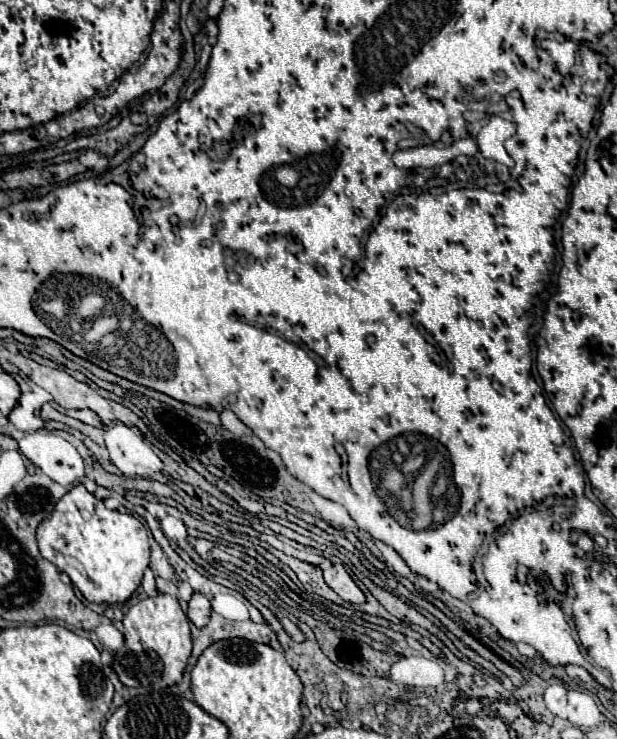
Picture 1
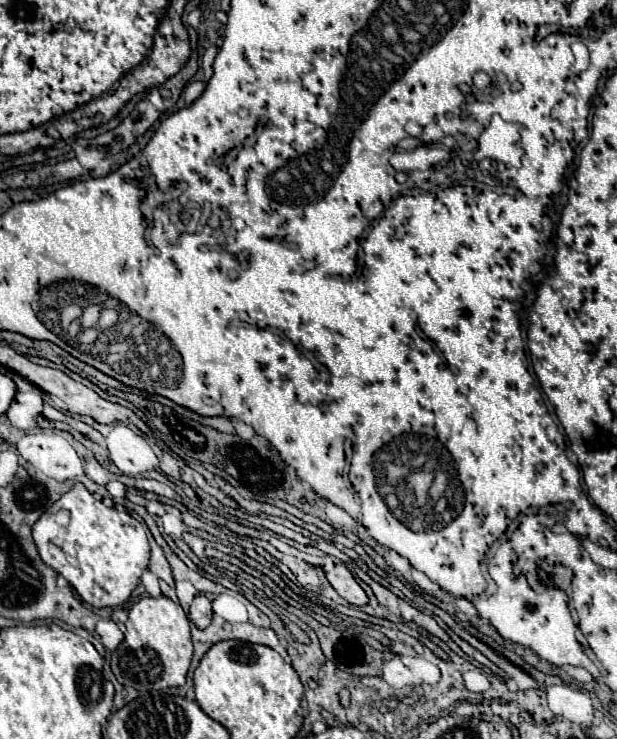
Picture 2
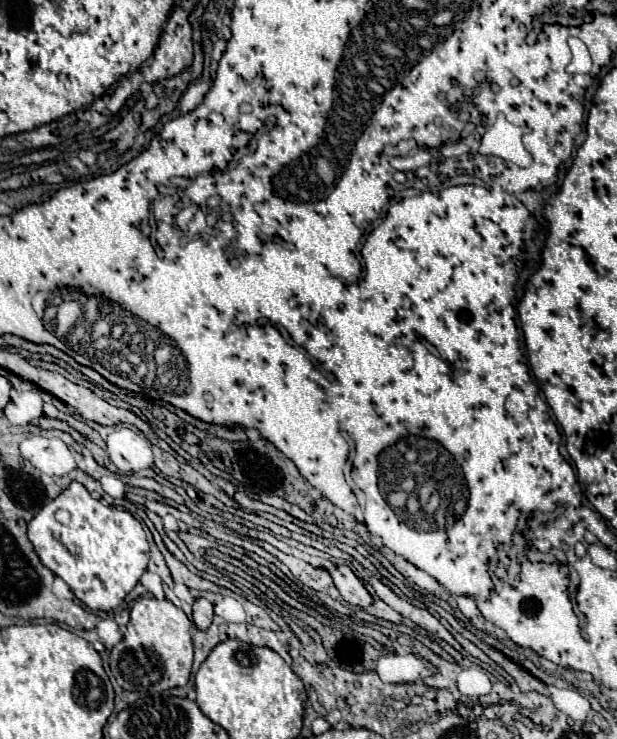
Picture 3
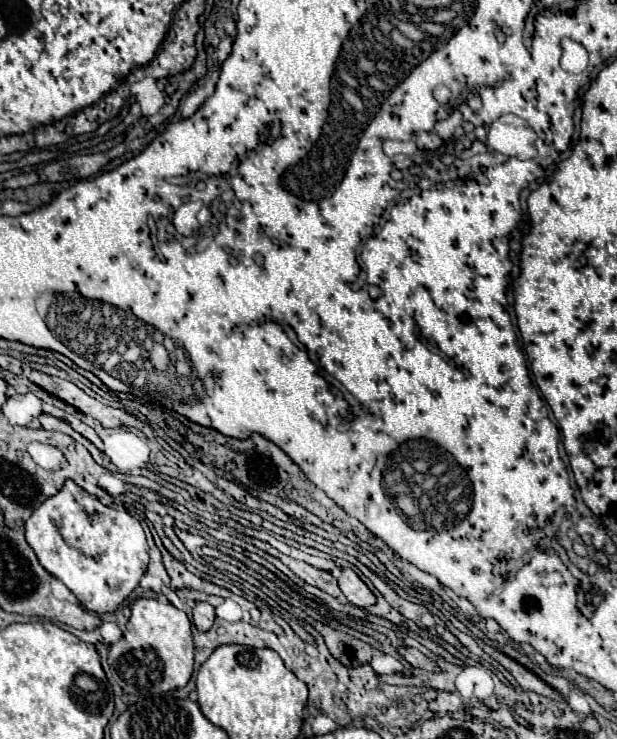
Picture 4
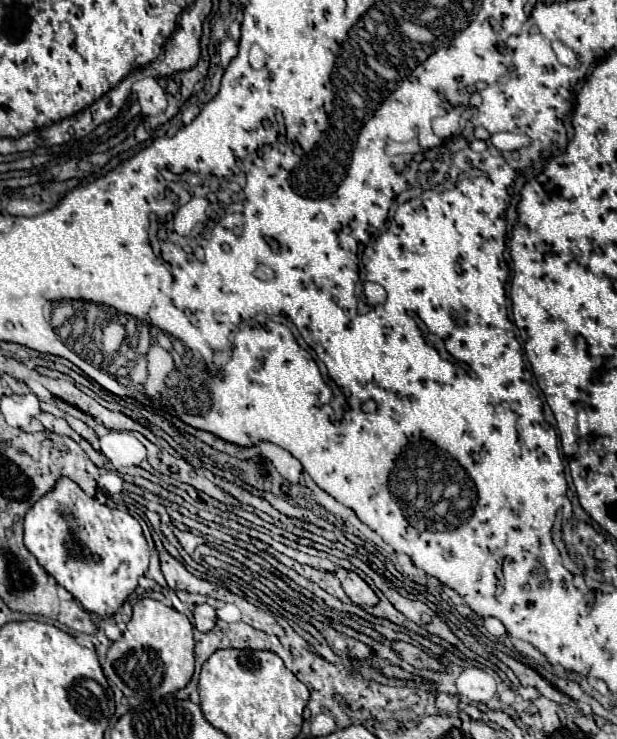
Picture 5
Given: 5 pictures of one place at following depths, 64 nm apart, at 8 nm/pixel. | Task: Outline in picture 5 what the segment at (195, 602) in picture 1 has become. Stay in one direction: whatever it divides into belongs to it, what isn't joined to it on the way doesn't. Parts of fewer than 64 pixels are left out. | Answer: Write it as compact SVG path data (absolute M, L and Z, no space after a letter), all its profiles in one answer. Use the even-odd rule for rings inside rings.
M198 604L194 608L194 626L200 630L200 632L208 632L212 630L212 624L216 624L216 610L208 604Z

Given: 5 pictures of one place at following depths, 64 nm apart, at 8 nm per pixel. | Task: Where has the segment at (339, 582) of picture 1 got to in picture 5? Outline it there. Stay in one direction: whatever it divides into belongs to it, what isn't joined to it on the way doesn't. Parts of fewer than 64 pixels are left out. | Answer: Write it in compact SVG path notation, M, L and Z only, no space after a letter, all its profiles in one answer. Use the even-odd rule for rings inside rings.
M340 570L338 576L340 576L344 592L348 594L348 598L354 604L358 604L358 606L374 606L374 604L378 604L378 596L374 594L374 590L356 572Z

